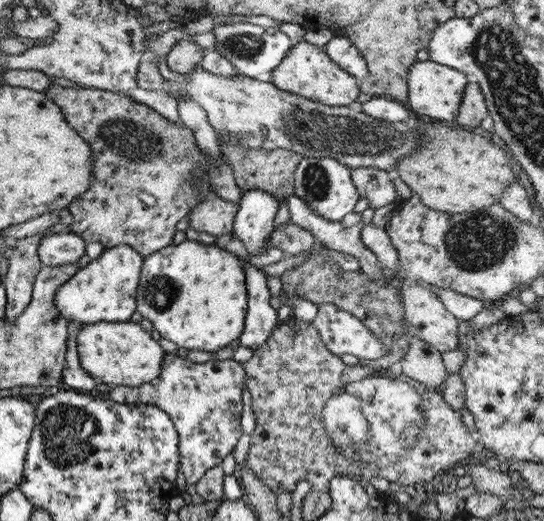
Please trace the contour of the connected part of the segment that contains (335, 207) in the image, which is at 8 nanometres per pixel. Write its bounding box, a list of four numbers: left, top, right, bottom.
[294,157,359,221]

